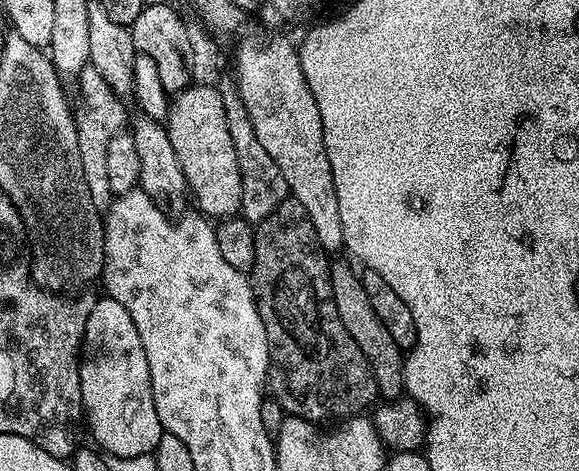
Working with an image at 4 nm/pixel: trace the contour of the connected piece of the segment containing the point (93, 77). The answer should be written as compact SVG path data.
M86 66L75 83L85 99L85 109L76 117L77 137L79 138L79 159L83 162L83 178L87 178L87 190L91 190L91 198L98 210L108 209L115 193L111 190L111 182L107 182L107 146L111 146L111 138L115 134L126 131L125 104L120 95L113 92L111 86L103 80L95 68Z

